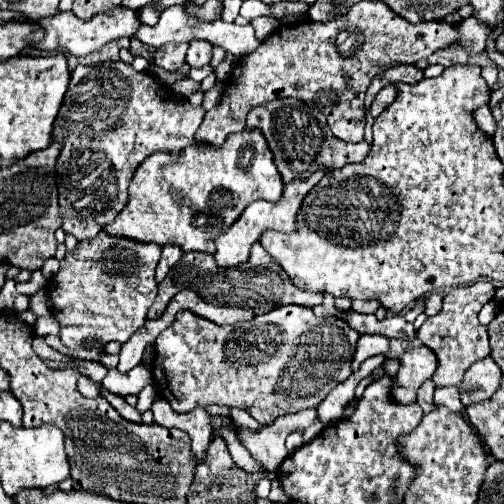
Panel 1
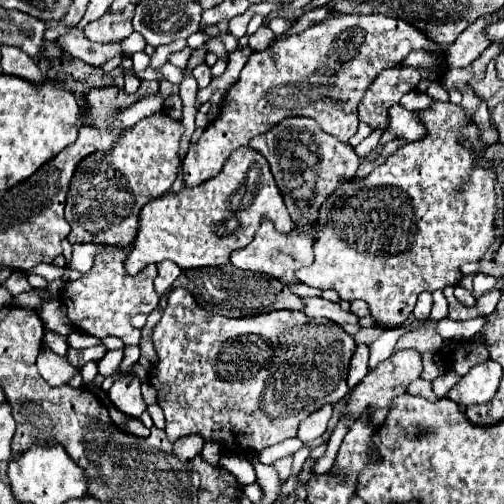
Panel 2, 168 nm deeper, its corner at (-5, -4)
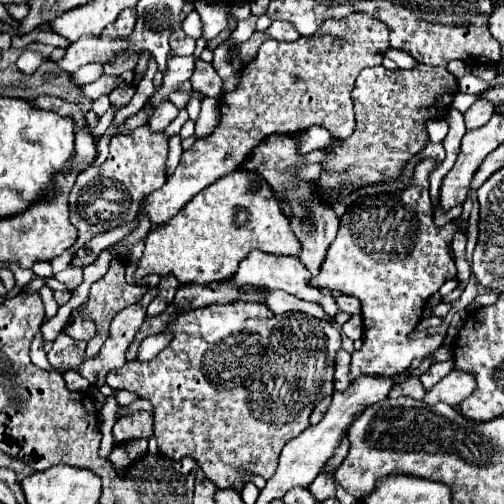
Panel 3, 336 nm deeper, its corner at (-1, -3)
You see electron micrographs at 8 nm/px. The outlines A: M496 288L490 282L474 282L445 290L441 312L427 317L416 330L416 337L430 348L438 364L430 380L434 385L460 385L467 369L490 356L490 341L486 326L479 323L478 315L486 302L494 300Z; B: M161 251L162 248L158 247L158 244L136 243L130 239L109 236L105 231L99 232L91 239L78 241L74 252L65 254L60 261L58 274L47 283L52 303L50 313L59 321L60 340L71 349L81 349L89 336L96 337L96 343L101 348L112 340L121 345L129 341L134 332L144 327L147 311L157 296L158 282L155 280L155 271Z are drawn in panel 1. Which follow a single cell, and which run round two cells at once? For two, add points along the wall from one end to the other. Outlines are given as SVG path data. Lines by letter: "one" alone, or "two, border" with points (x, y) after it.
A: one
B: one

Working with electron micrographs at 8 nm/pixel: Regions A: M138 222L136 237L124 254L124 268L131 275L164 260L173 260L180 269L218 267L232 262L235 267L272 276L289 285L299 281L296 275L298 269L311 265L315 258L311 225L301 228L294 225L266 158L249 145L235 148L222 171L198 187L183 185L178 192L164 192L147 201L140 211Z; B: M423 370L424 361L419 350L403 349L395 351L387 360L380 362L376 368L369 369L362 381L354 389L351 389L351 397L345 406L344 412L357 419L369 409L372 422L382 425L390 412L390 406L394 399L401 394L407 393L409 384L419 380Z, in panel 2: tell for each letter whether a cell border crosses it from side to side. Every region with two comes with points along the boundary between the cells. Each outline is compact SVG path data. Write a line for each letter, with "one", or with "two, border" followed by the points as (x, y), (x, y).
A: two, border (295, 226), (287, 232), (279, 231), (264, 218), (249, 243), (229, 255), (230, 261)
B: one

